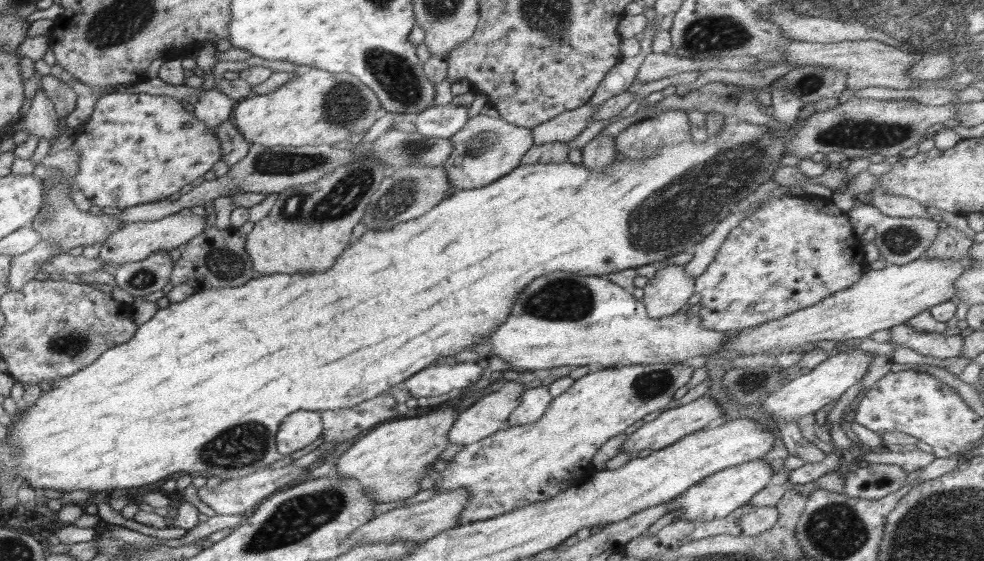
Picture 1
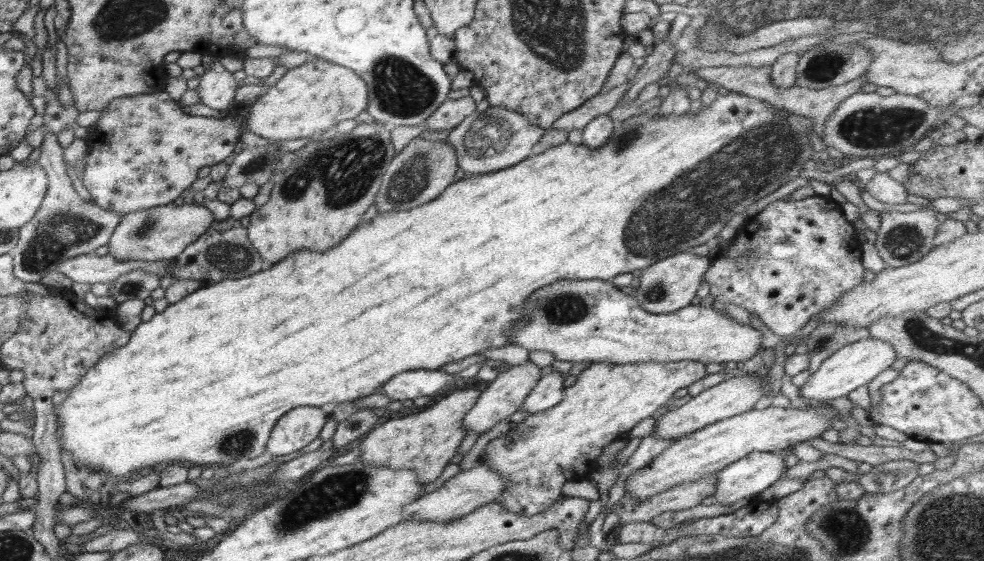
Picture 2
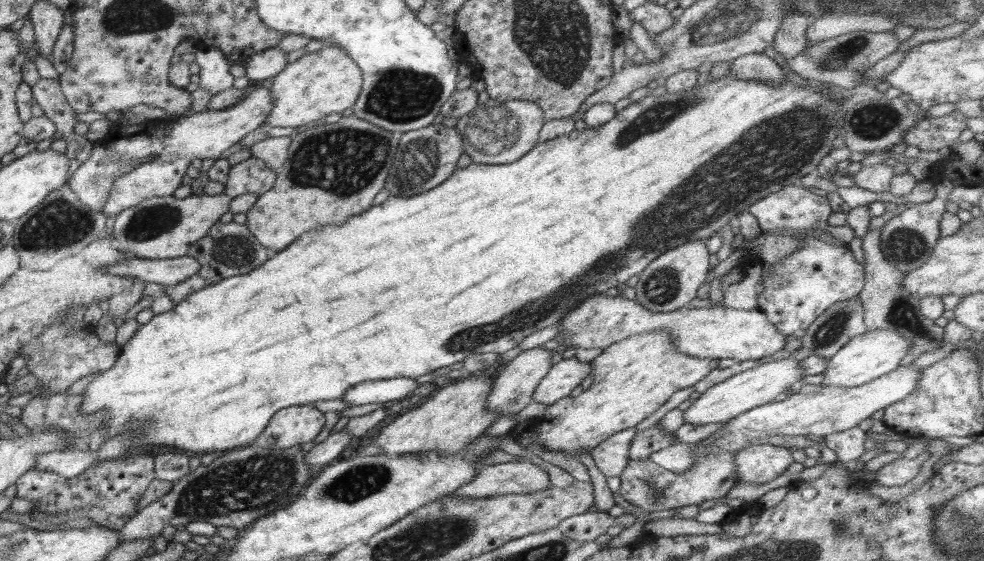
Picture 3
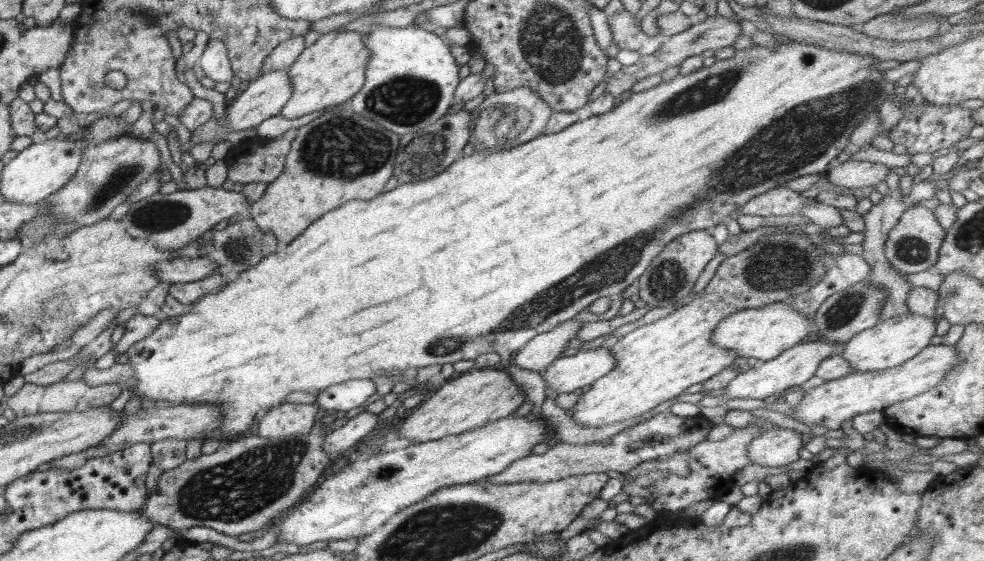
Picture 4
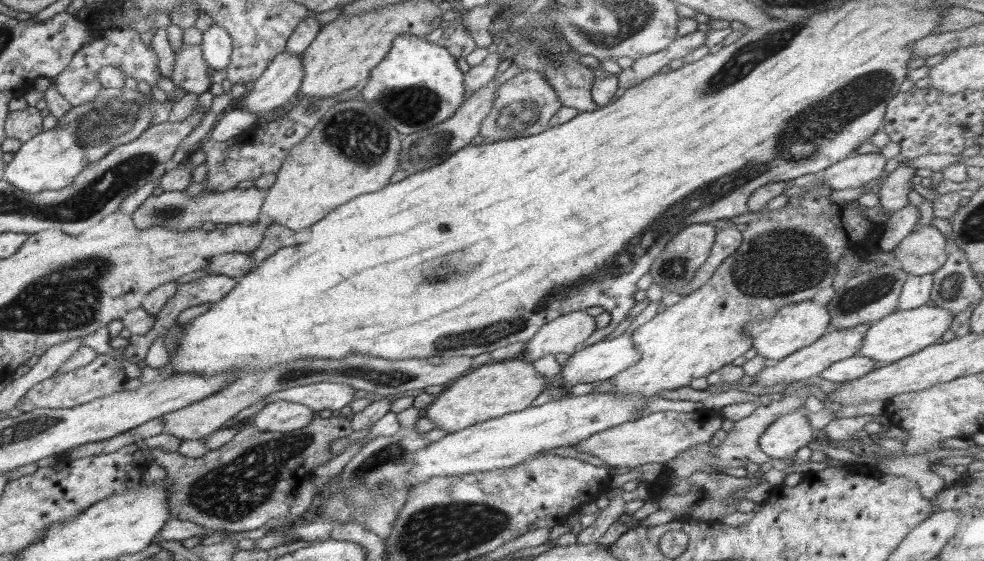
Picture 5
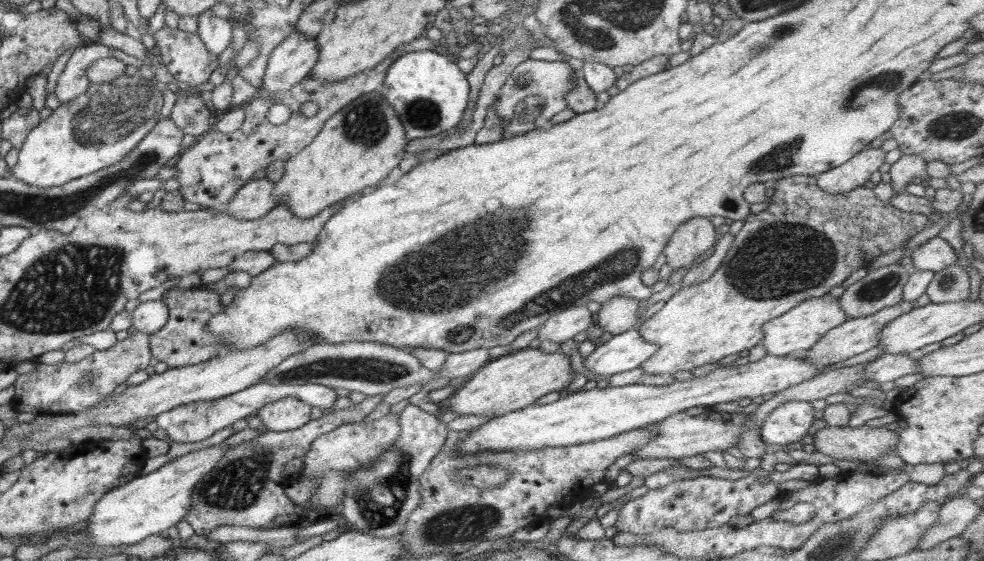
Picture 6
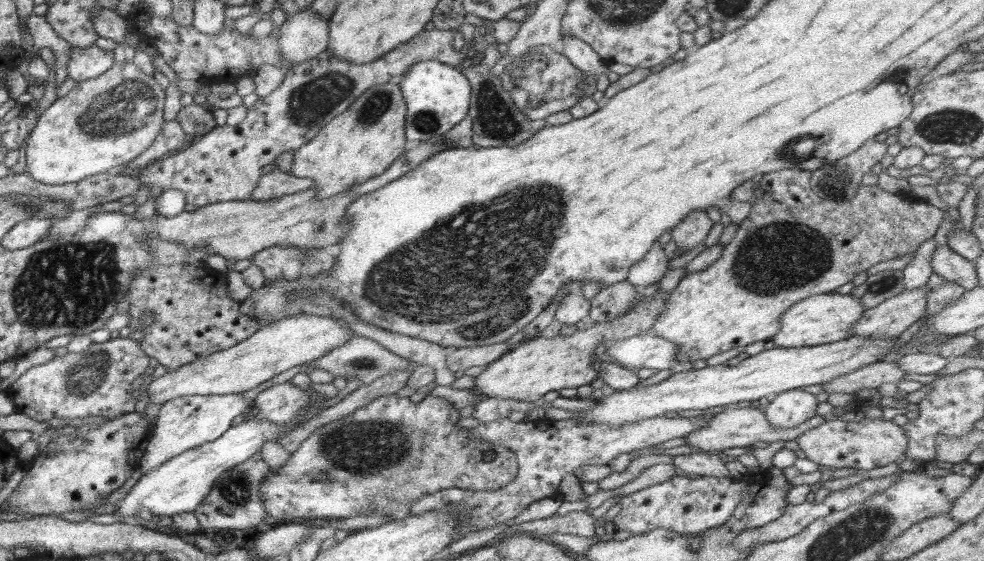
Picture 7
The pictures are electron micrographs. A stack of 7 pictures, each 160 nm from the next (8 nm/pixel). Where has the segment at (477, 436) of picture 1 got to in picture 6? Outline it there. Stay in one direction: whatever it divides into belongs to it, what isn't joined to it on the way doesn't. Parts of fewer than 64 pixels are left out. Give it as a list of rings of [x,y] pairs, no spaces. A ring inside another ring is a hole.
[[[570,304],[564,307],[562,312],[546,319],[538,331],[536,343],[541,340],[550,340],[561,344],[576,334],[586,331],[592,322],[592,315],[586,306],[572,306]]]

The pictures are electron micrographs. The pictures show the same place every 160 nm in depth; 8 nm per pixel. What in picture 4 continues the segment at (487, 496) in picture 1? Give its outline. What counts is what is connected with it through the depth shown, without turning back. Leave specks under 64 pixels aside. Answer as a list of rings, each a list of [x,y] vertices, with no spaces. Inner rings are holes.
[[[785,230],[765,236],[741,254],[726,258],[718,266],[716,274],[708,282],[708,285],[700,294],[696,294],[690,304],[620,337],[620,340],[609,348],[611,355],[616,360],[614,370],[610,371],[607,376],[595,380],[591,384],[591,389],[582,393],[578,403],[568,410],[568,414],[578,424],[584,426],[584,430],[588,427],[601,427],[633,419],[644,415],[658,404],[685,393],[692,384],[706,382],[724,368],[729,368],[734,364],[737,352],[719,347],[711,341],[713,330],[719,325],[719,321],[724,320],[732,312],[748,308],[761,308],[808,292],[824,276],[824,266],[822,266],[822,258],[820,258],[822,251],[818,248],[816,238],[808,238],[806,234],[794,234],[791,230]]]

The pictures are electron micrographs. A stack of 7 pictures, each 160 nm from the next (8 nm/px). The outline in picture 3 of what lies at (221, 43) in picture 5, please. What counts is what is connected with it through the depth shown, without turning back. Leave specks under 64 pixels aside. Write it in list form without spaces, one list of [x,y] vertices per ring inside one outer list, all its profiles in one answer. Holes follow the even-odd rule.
[[[198,47],[194,53],[196,64],[200,66],[200,87],[213,95],[233,87],[235,78],[230,73],[231,63],[219,48]]]

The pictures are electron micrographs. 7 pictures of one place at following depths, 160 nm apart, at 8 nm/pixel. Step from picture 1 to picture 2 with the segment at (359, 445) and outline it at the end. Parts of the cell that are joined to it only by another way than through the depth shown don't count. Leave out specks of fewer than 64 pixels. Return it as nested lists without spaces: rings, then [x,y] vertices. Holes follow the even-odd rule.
[[[458,389],[452,394],[436,398],[423,411],[405,417],[390,419],[368,432],[360,443],[360,460],[377,467],[394,467],[410,471],[423,486],[434,482],[467,435],[463,425],[467,412],[476,404],[480,396],[478,389]]]

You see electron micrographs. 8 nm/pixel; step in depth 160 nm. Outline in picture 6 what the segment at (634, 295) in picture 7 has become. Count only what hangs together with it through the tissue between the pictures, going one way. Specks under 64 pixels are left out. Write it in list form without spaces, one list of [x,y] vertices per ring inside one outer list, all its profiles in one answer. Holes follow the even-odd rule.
[[[614,296],[614,300],[608,300],[602,304],[598,311],[598,324],[606,337],[616,336],[631,328],[638,328],[643,320],[638,318],[638,300]]]

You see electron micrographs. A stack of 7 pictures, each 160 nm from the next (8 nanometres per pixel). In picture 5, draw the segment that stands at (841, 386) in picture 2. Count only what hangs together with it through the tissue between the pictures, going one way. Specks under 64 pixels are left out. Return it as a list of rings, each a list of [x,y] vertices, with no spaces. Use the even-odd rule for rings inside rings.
[[[926,305],[912,310],[897,309],[871,325],[858,354],[884,365],[898,362],[905,356],[913,355],[931,344],[940,342],[942,335],[950,328],[954,317],[946,309]]]

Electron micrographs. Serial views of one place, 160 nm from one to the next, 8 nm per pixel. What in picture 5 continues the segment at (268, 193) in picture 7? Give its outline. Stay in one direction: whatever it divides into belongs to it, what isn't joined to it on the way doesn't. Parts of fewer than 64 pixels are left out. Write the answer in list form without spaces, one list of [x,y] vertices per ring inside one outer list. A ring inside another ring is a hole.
[[[254,186],[246,189],[236,187],[226,192],[201,193],[201,196],[196,199],[188,197],[184,191],[163,192],[159,196],[150,195],[131,214],[131,220],[137,230],[162,226],[162,228],[170,228],[174,232],[198,230],[204,222],[251,225],[257,222],[262,215],[261,206],[264,204],[264,193]]]

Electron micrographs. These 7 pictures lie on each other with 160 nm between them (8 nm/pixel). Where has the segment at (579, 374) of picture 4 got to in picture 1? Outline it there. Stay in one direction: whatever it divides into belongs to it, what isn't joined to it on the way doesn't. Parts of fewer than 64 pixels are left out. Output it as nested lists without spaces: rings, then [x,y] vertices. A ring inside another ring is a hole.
[[[544,385],[528,388],[522,393],[521,403],[510,413],[506,426],[520,426],[540,420],[553,396]]]

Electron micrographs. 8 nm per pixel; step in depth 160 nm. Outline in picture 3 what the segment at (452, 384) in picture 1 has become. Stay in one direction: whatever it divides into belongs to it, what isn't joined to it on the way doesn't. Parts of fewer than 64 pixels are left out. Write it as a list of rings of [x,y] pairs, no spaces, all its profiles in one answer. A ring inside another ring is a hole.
[[[404,377],[364,381],[347,388],[341,399],[349,407],[377,402],[390,405],[394,400],[404,399],[408,392],[412,392],[419,385],[416,379]]]

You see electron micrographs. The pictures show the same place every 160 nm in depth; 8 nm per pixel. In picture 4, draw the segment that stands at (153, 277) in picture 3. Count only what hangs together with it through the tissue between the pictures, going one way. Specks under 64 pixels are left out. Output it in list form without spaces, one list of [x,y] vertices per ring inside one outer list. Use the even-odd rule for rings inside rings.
[[[177,257],[173,260],[158,262],[154,272],[160,283],[174,284],[204,279],[218,269],[218,264],[210,258]]]

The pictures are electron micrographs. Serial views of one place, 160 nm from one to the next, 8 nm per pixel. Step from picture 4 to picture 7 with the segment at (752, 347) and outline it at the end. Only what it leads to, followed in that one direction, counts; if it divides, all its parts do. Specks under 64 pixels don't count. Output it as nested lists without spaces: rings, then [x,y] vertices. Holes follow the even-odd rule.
[[[827,293],[810,296],[794,304],[779,318],[781,327],[772,340],[780,348],[811,347],[846,340],[862,315],[862,304],[851,295]]]

